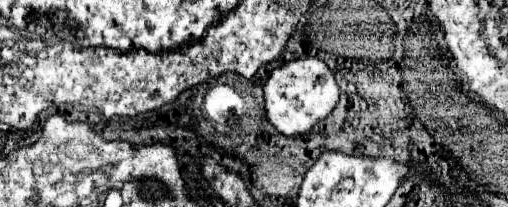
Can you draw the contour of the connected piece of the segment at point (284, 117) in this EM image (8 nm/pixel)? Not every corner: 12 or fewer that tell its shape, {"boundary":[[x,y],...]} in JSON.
{"boundary":[[302,56],[264,84],[266,118],[300,136],[339,101],[334,72]]}

